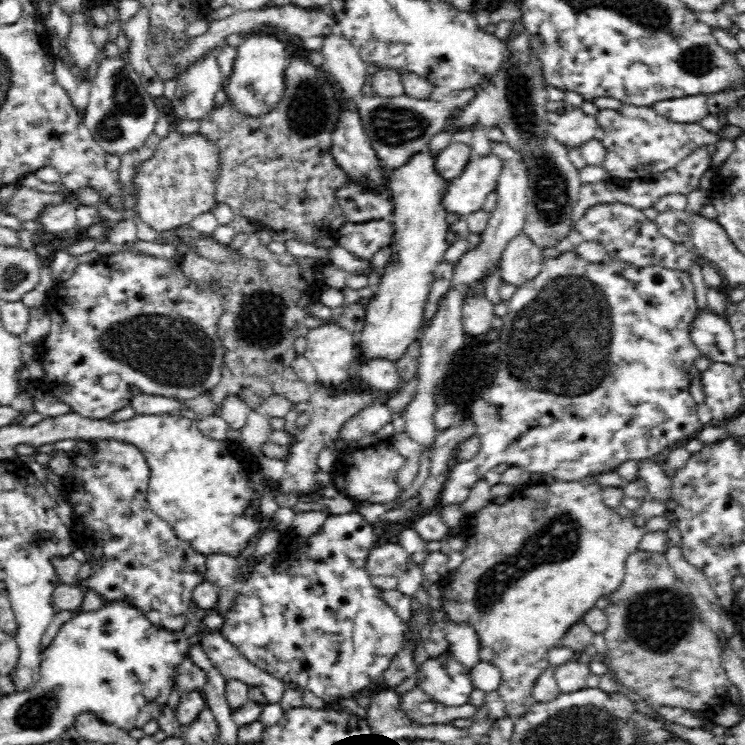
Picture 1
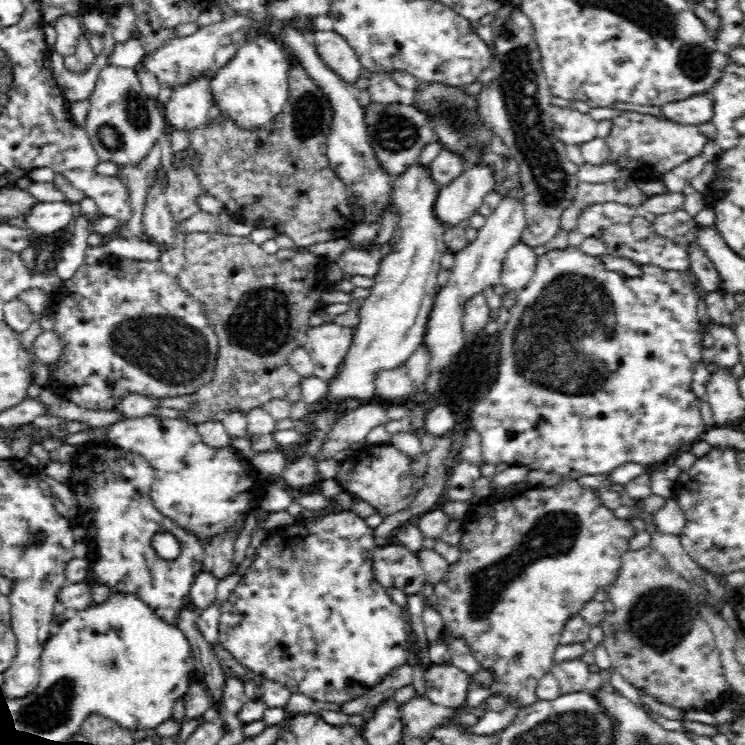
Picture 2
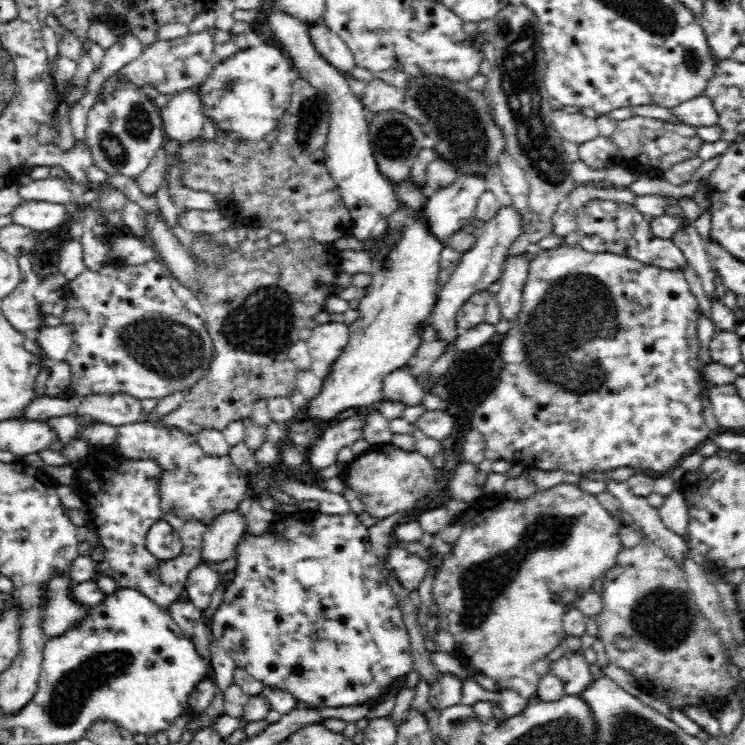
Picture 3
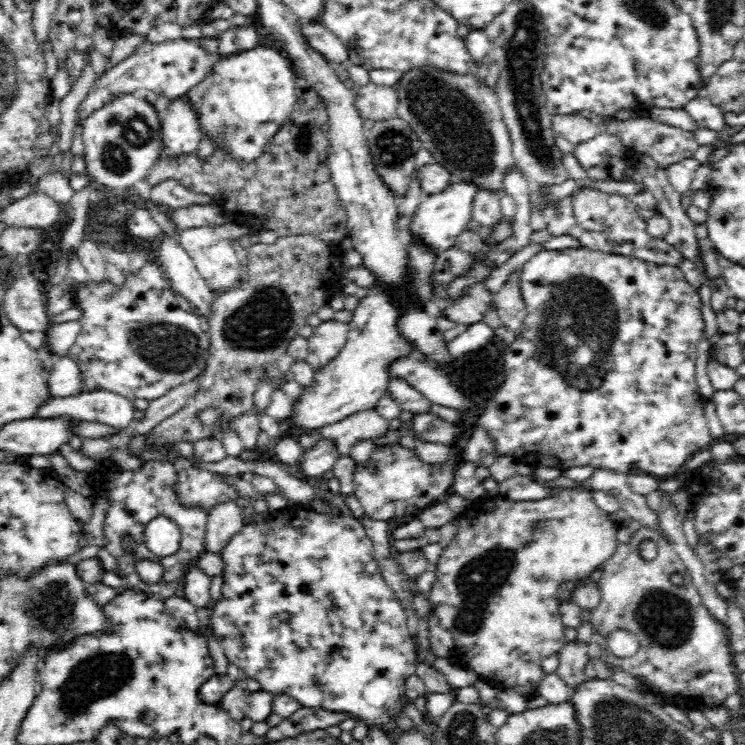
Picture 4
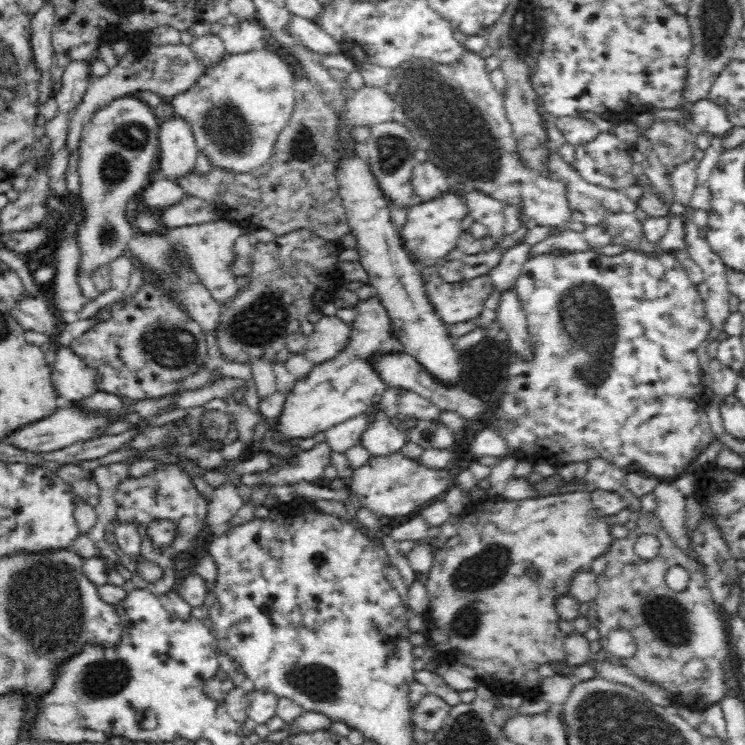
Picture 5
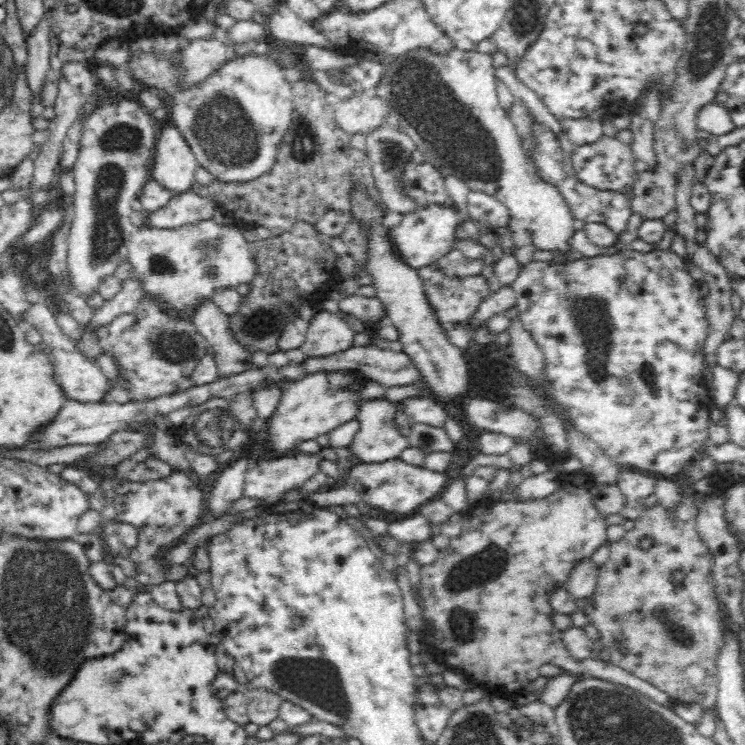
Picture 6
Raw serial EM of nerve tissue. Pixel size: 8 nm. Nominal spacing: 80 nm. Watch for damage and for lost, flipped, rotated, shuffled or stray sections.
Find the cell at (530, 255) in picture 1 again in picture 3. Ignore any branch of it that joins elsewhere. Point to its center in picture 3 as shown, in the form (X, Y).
(509, 297)

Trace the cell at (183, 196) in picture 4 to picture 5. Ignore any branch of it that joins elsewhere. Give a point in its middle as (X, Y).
(161, 193)

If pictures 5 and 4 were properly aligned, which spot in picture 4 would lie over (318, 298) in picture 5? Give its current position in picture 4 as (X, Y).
(318, 298)

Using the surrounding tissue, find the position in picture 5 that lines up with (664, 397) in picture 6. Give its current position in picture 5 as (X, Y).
(664, 397)

